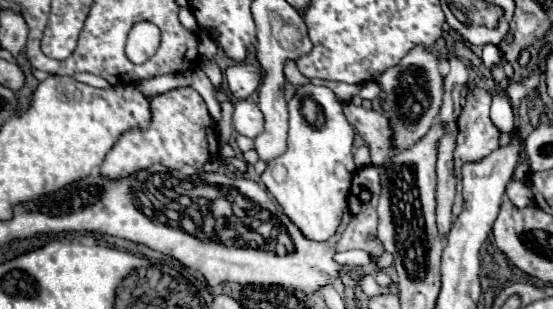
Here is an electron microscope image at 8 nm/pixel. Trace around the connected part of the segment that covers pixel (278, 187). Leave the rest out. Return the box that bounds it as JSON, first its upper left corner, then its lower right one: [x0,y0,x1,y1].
[262,82,356,240]

